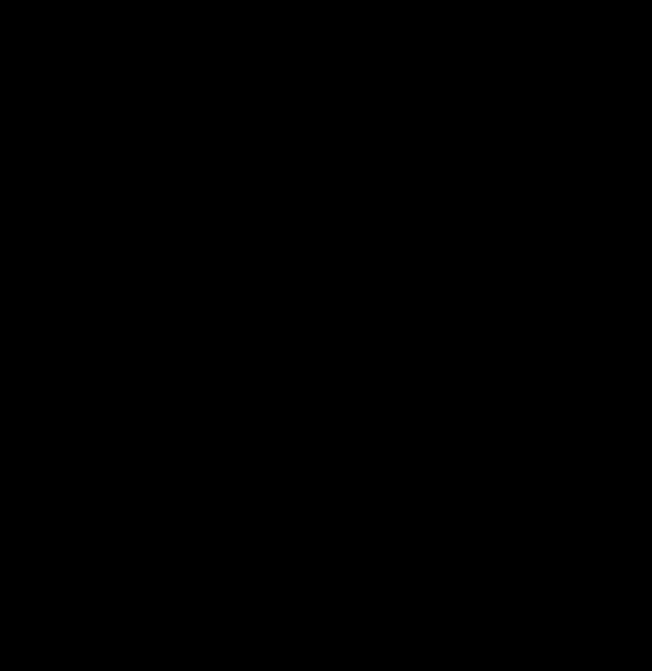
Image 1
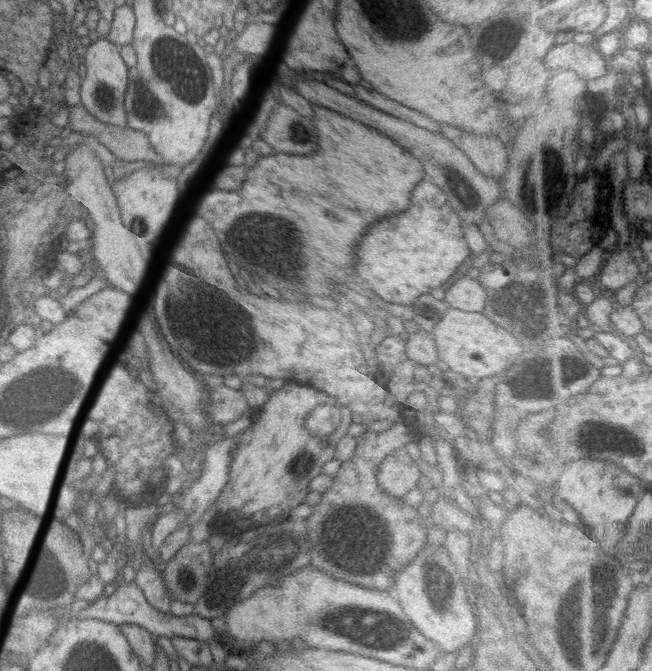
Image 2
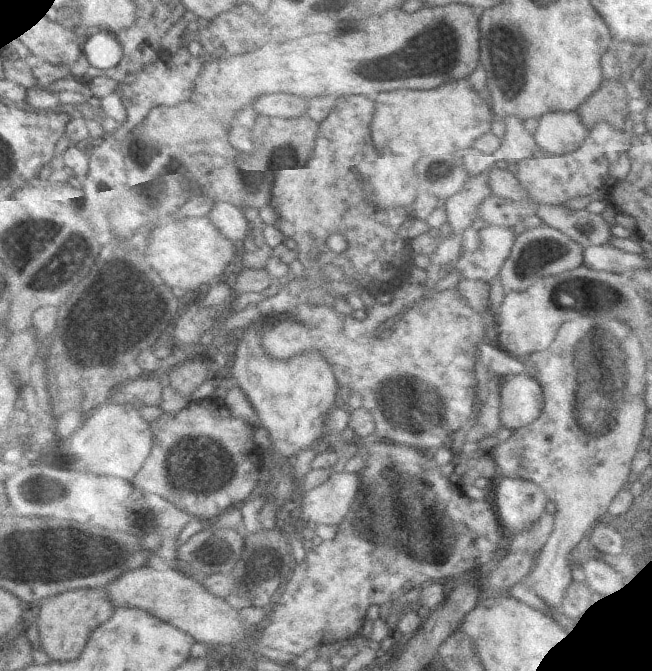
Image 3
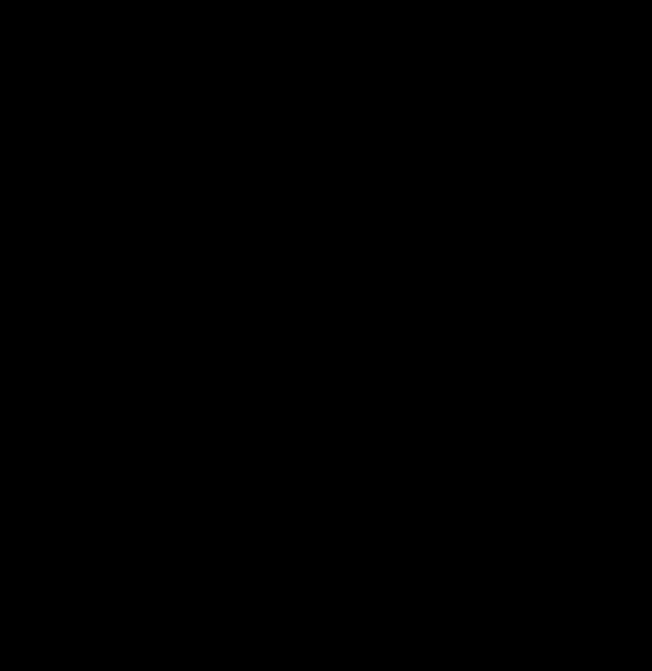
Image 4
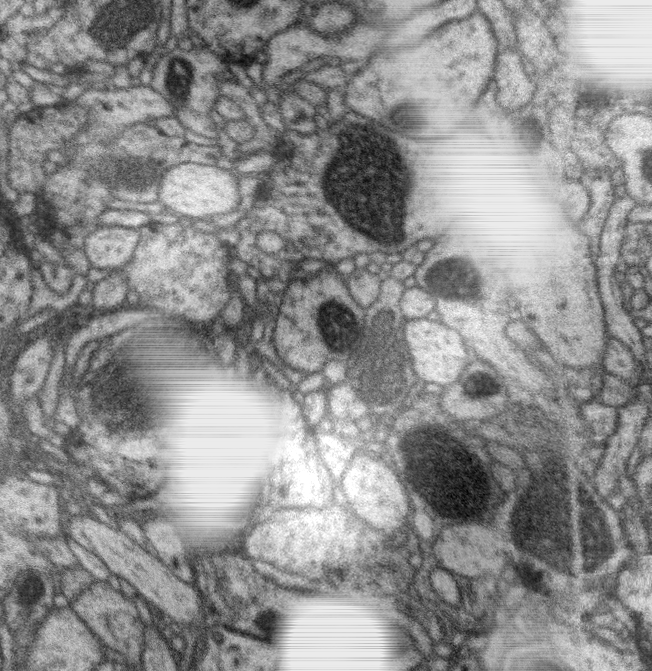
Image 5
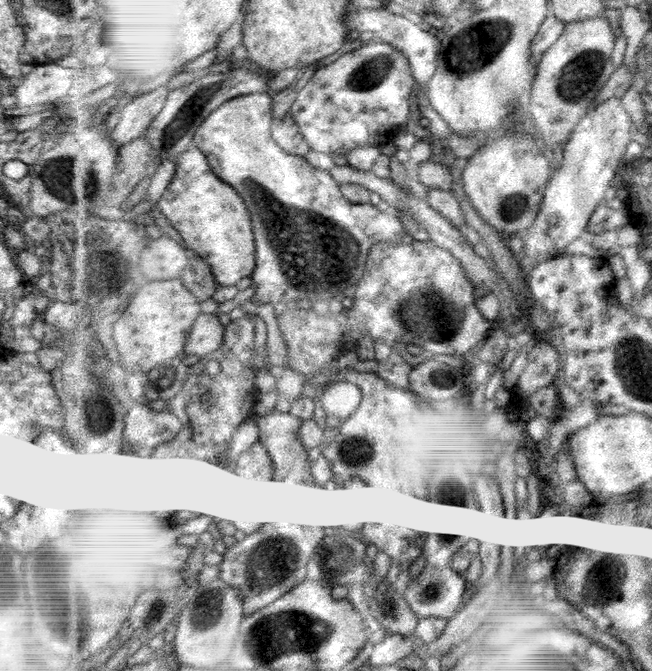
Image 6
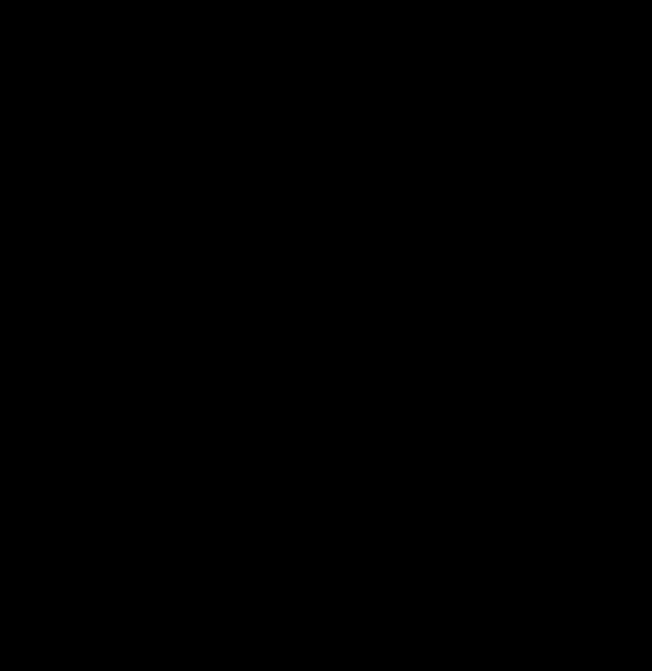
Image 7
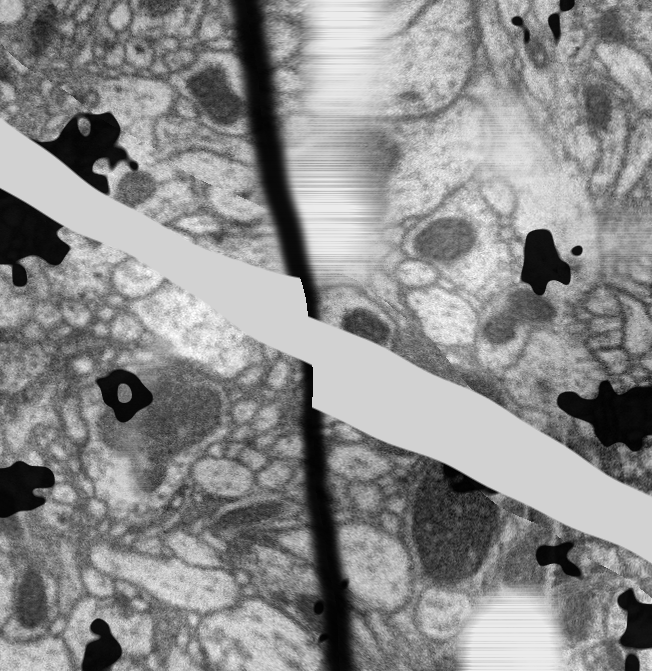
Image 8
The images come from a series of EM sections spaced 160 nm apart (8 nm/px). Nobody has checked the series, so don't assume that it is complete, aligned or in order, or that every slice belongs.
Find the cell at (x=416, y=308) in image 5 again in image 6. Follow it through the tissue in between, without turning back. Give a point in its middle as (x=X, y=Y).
(x=163, y=261)

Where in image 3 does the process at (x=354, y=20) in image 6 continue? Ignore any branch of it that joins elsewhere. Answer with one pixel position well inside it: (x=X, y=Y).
(x=564, y=133)

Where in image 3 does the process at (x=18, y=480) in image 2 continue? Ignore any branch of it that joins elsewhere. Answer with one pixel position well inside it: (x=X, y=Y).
(x=523, y=652)

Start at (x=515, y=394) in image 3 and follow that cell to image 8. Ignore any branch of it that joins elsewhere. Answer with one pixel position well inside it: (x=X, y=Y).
(x=139, y=275)

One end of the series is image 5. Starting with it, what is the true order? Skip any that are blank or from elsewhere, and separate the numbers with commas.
5, 8, 3, 2, 6

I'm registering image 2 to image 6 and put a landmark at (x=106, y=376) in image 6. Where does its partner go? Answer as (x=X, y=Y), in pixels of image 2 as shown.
(x=531, y=390)

